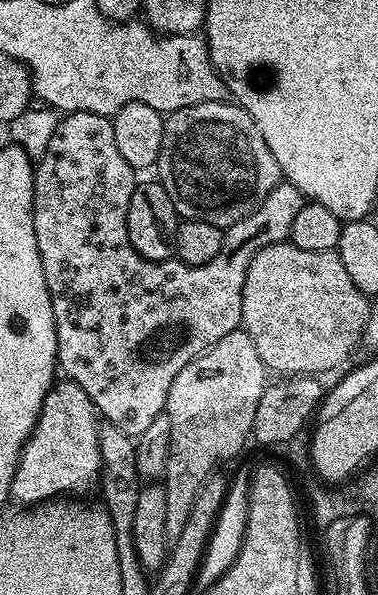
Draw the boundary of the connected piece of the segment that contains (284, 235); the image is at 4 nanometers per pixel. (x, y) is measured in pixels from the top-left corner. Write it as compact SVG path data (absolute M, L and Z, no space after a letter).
M70 111L58 122L55 133L51 136L51 142L47 144L47 153L43 153L41 159L36 160L33 173L33 224L35 225L35 241L39 245L39 257L43 261L43 277L47 281L47 293L51 293L51 309L55 317L55 337L57 338L57 361L60 370L73 382L78 383L91 397L96 414L104 422L115 425L123 433L130 437L136 437L155 421L165 410L167 393L171 389L171 381L179 374L179 369L187 365L195 357L199 357L215 341L227 337L227 333L238 330L241 327L241 310L243 309L243 281L247 277L247 265L259 249L263 249L272 243L283 243L288 240L291 221L295 221L299 209L306 203L305 196L299 193L295 185L280 182L267 193L267 197L252 213L235 221L230 227L224 228L225 236L219 253L210 263L204 263L198 267L192 267L174 257L156 263L150 259L144 259L131 245L131 237L127 237L127 205L131 201L131 193L135 186L135 172L127 161L119 154L119 148L115 146L115 129L110 116L99 113L83 113L82 111Z

